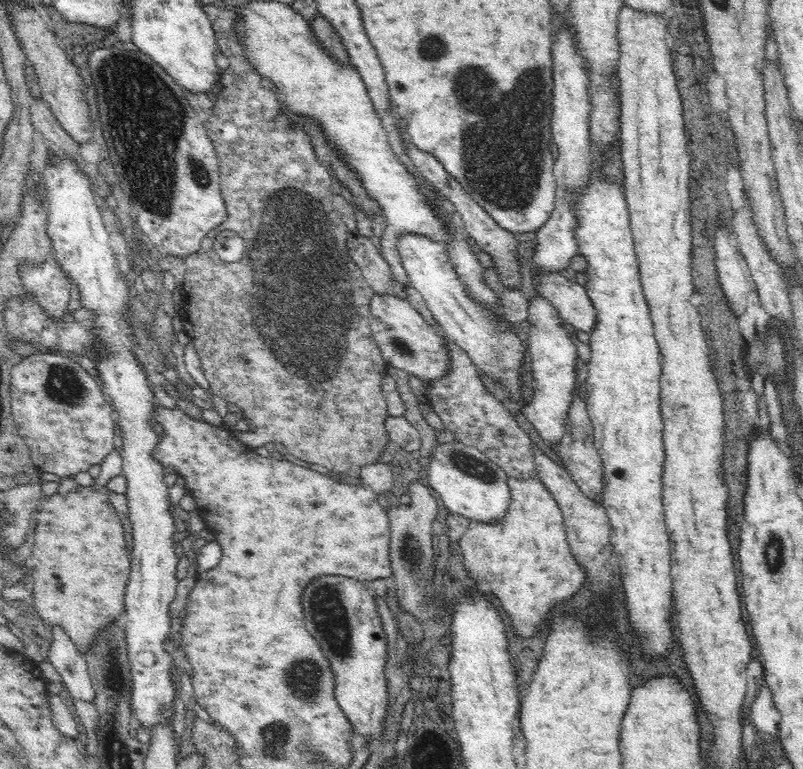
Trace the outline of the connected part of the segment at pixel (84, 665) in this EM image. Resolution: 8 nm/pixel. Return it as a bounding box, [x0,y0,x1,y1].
[46,626,96,702]

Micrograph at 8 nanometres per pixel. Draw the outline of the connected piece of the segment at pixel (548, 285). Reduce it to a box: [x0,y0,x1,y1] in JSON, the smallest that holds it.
[537,272,597,332]

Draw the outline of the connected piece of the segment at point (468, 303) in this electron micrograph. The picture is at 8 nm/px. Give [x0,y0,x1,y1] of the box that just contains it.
[397,234,525,401]

